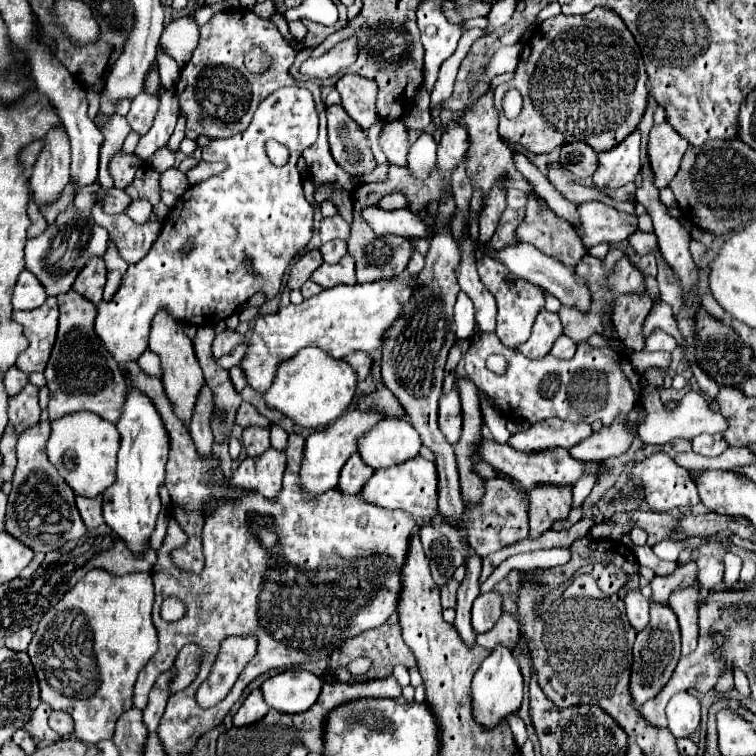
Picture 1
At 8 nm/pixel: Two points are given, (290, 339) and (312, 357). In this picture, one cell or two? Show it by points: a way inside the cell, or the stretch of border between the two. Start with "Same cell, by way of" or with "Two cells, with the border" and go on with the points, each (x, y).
Two cells, with the border (286, 361), (291, 360), (294, 356), (296, 356), (296, 354), (300, 350), (309, 347), (321, 348), (321, 351), (326, 351), (329, 355), (332, 356)

